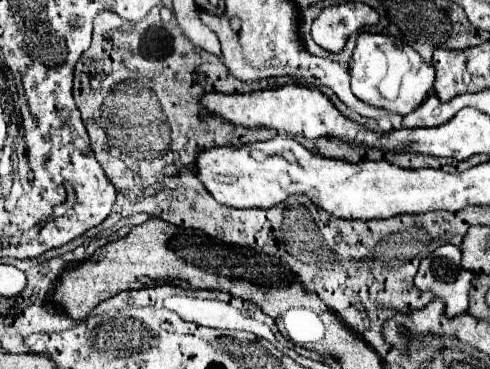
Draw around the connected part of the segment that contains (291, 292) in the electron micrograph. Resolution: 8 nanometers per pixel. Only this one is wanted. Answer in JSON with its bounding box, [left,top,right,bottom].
[55,218,309,320]

